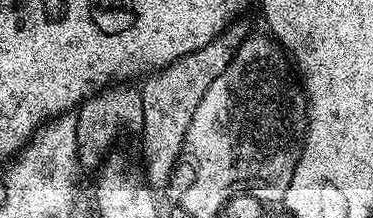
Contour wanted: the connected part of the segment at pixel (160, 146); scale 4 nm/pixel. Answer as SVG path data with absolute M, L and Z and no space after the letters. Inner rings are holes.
M239 22L231 23L223 29L214 40L200 50L192 50L192 54L184 54L184 58L173 60L168 66L151 72L141 81L140 88L145 90L146 104L142 107L142 156L146 159L144 172L147 177L153 172L169 172L173 177L176 172L178 155L181 157L186 143L186 131L192 122L192 114L196 106L200 106L200 98L204 98L204 90L224 74L228 62L232 62L234 51L242 45L248 35L248 29Z

